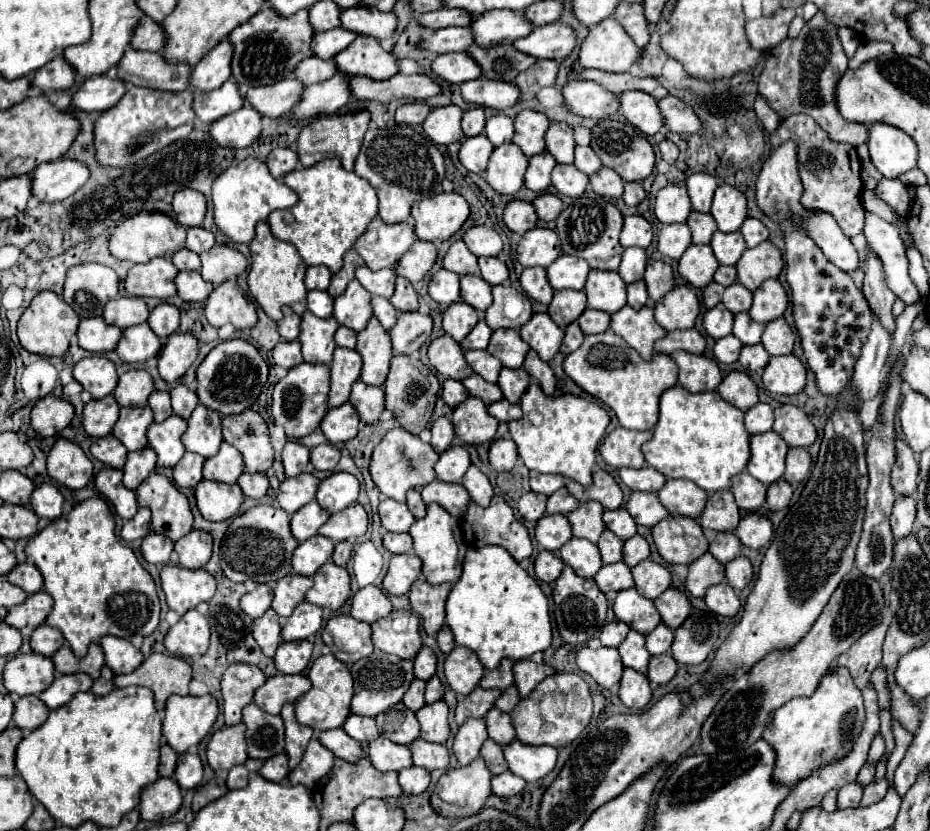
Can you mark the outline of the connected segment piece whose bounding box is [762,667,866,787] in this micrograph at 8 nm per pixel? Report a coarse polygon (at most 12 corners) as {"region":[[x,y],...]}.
{"region":[[848,669],[776,709],[762,739],[794,787],[846,757],[862,731]]}

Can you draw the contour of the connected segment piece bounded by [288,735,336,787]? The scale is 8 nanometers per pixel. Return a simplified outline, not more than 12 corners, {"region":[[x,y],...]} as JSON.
{"region":[[314,735],[300,765],[292,785],[312,787],[330,773],[334,753]]}

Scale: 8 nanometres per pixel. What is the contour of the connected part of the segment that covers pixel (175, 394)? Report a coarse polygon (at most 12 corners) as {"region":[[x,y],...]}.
{"region":[[176,385],[172,391],[172,409],[188,419],[198,405],[192,387]]}

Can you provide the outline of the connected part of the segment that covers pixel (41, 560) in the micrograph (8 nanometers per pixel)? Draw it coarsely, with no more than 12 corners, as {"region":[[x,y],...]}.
{"region":[[102,497],[26,545],[76,657],[160,621]]}

